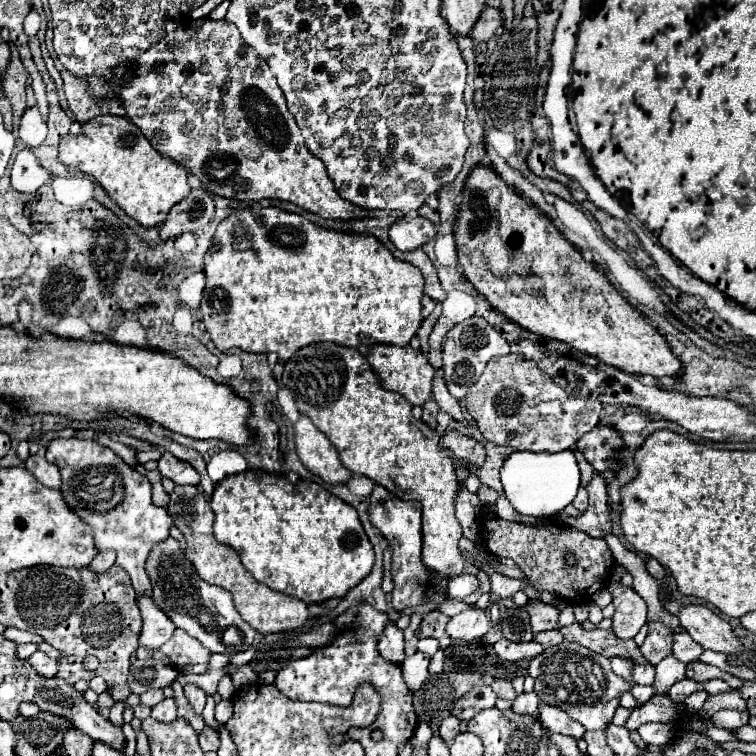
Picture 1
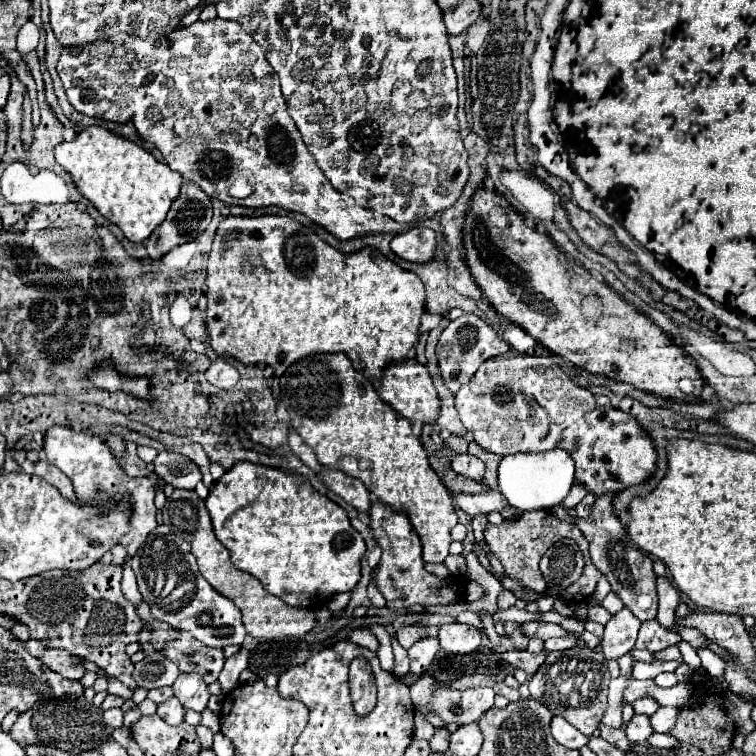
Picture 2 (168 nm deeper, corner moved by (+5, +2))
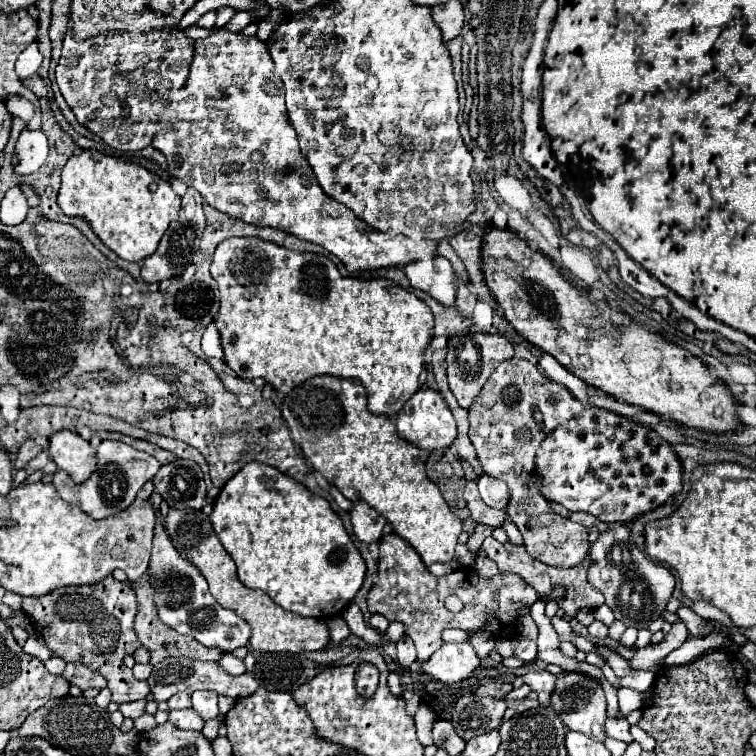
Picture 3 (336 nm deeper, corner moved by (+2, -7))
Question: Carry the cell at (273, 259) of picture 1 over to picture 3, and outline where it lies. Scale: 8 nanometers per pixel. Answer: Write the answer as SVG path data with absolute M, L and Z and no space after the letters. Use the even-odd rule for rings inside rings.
M230 237L224 239L216 251L214 251L214 259L210 265L210 273L214 277L214 281L218 283L220 289L220 311L216 317L216 327L222 339L222 349L224 349L224 361L226 365L242 379L256 379L256 377L264 377L266 383L270 383L276 391L280 393L290 393L294 385L314 377L314 375L334 375L334 377L352 377L352 379L360 379L360 383L364 385L366 393L368 393L368 407L370 411L378 413L378 415L394 415L396 411L400 411L402 403L406 403L406 399L410 399L410 395L420 387L420 373L424 369L424 349L432 339L432 327L434 327L434 319L432 319L432 311L430 307L418 299L414 293L406 291L404 287L396 285L390 279L378 277L378 279L362 279L362 277L344 277L340 275L338 267L324 255L316 255L316 253L298 253L298 251L290 251L282 245L276 245L272 241L264 241L258 237Z

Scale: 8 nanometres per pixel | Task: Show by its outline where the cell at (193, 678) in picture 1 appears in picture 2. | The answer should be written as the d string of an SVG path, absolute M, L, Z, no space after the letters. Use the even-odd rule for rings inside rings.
M208 708L201 712L201 724L209 728L213 733L220 731L220 718Z

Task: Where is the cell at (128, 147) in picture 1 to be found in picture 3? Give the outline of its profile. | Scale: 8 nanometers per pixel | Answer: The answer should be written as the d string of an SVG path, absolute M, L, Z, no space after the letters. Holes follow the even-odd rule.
M84 149L80 155L72 155L62 169L62 187L58 193L58 205L70 217L84 217L92 225L100 241L106 247L110 247L118 257L126 261L142 261L156 251L170 221L178 219L180 197L170 187L170 181L156 177L142 165L112 155L104 155L96 149Z

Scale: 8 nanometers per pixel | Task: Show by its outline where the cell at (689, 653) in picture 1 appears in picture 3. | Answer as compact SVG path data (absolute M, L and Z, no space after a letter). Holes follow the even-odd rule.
M610 523L608 531L600 533L598 541L590 547L590 557L592 565L588 569L588 581L602 591L614 617L620 619L626 627L648 629L650 623L662 615L666 603L672 597L674 575L670 569L660 563L652 563L642 551L638 551L638 547L630 541L630 529L622 523ZM620 593L626 593L628 597L618 601L622 599Z

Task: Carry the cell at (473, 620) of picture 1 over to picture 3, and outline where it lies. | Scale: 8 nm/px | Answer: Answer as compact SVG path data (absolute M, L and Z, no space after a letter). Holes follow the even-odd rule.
M462 641L462 643L444 643L422 665L422 671L432 675L438 681L454 685L454 683L466 679L478 665L480 665L480 659L478 659L474 647L466 641Z

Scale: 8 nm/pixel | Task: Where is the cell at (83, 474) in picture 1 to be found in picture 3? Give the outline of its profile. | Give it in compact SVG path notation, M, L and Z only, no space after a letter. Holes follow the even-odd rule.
M58 431L58 435L52 435L48 455L58 469L70 475L74 483L84 483L98 463L96 449L90 445L90 441L72 431Z

